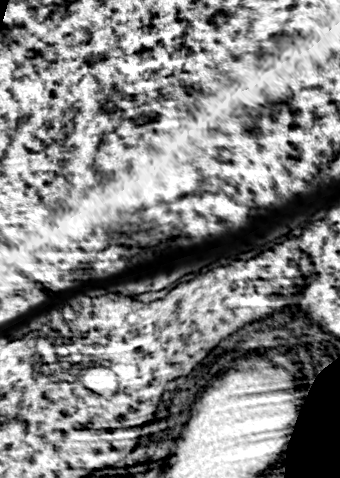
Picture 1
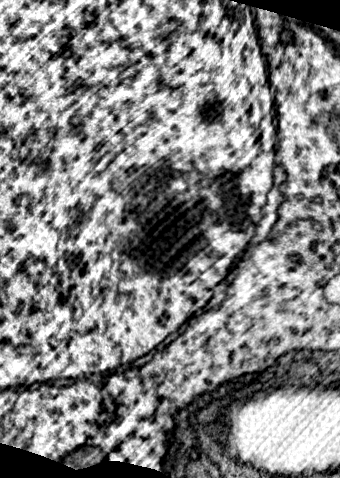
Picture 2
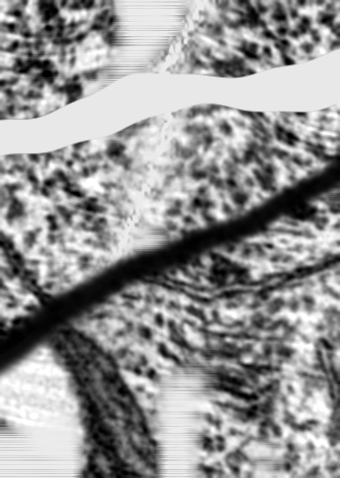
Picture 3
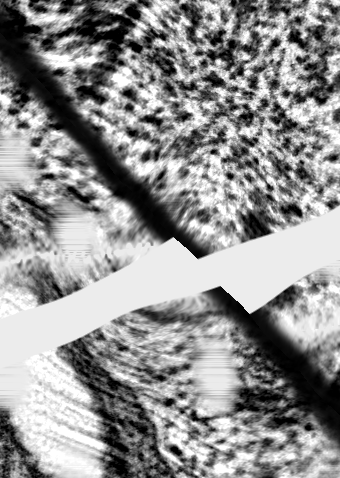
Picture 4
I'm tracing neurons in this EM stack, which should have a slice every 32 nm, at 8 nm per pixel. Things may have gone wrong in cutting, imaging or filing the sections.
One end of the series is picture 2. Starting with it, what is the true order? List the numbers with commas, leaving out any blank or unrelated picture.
2, 1, 4, 3

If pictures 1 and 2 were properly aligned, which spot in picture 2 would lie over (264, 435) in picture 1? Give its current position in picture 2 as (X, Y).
(273, 454)

